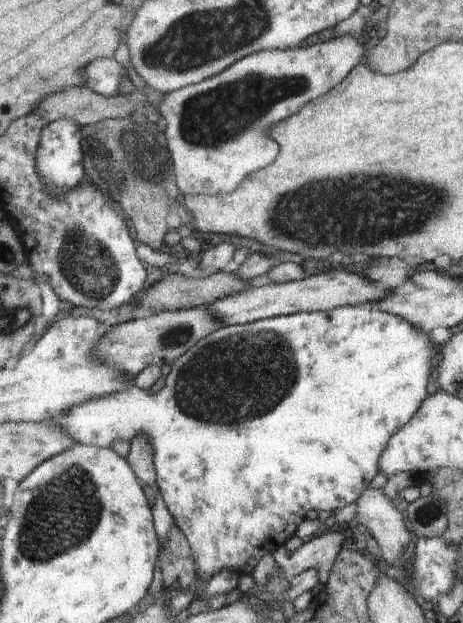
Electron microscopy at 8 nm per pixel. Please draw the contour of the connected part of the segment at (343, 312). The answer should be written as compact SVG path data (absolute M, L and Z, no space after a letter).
M367 303L362 305L344 305L329 311L312 311L312 312L301 312L293 315L286 315L281 317L272 317L269 319L262 319L253 323L246 323L243 325L222 325L220 328L214 330L207 337L198 341L195 345L192 345L191 349L188 349L178 360L171 364L171 370L166 377L165 384L161 390L155 393L138 388L136 385L129 383L127 388L119 390L118 393L110 393L104 397L96 397L92 400L84 401L83 404L76 405L72 410L68 409L66 413L60 414L55 420L48 420L55 422L72 440L74 443L80 443L83 445L94 445L99 447L110 447L114 442L119 440L131 440L134 437L140 436L140 434L146 434L150 439L151 445L154 448L154 463L155 471L158 475L158 481L156 482L156 489L161 493L161 497L165 502L168 512L174 518L175 526L178 527L184 533L184 536L191 543L192 550L195 553L195 559L197 569L201 579L210 580L216 573L224 568L228 570L236 571L239 573L250 573L253 568L258 564L258 561L264 556L264 540L266 540L266 552L274 552L278 546L284 548L284 542L288 538L292 538L298 528L298 522L302 522L302 518L312 510L316 512L334 512L347 504L353 504L359 500L359 498L366 492L370 482L379 471L379 460L381 454L386 446L390 442L390 438L399 432L403 426L415 416L416 411L420 408L422 401L426 400L426 384L428 384L428 378L430 378L430 360L432 360L432 348L430 348L430 342L428 342L428 336L424 336L424 332L420 331L418 327L412 326L406 319L400 318L399 316L378 310L374 304Z

